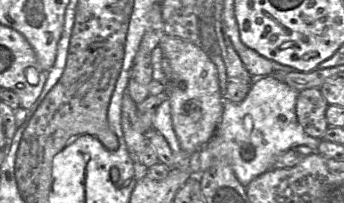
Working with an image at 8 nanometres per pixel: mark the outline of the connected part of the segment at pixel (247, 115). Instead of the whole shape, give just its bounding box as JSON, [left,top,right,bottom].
[153,75,321,187]

